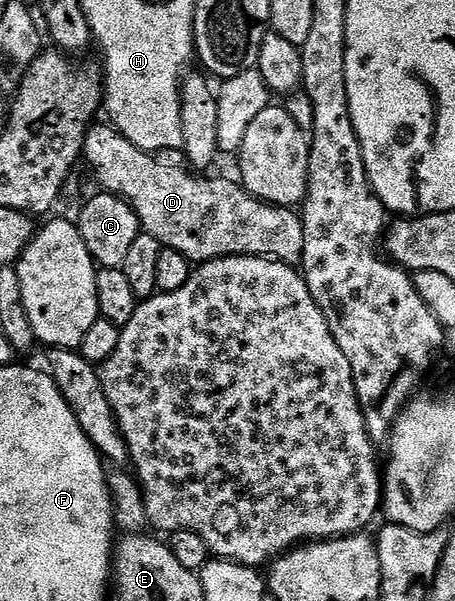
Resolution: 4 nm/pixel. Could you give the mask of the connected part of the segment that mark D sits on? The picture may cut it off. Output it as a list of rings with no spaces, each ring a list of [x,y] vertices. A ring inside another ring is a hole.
[[[92,123],[83,142],[82,159],[87,160],[95,180],[102,191],[121,197],[137,214],[140,229],[146,235],[157,238],[164,248],[177,250],[192,262],[224,260],[226,256],[266,256],[282,264],[298,265],[303,259],[305,234],[298,211],[277,208],[250,196],[242,183],[231,180],[198,180],[192,169],[182,159],[174,160],[171,154],[143,152],[129,142],[119,129],[110,123]]]

